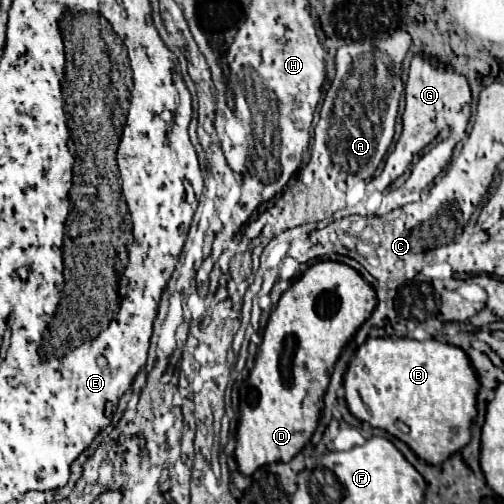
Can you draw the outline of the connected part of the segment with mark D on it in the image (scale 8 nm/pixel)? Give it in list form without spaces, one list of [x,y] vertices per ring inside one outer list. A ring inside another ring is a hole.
[[[338,261],[314,263],[280,297],[278,307],[272,311],[268,319],[254,369],[250,371],[250,377],[244,381],[240,389],[240,423],[236,435],[236,463],[240,473],[252,475],[262,465],[290,461],[312,439],[324,405],[320,401],[328,389],[330,375],[340,357],[340,351],[348,343],[348,339],[360,329],[360,325],[372,315],[376,305],[376,291],[360,277],[358,271]]]

